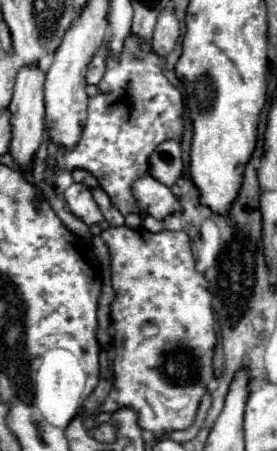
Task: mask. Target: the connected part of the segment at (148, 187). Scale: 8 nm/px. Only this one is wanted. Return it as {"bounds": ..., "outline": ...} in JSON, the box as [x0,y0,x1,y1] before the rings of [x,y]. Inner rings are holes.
{"bounds":[131,174,181,220],"outline":[[[143,174],[141,178],[137,178],[131,186],[131,192],[141,212],[151,214],[157,220],[163,220],[165,216],[181,210],[179,200],[173,196],[173,192],[151,174]]]}

